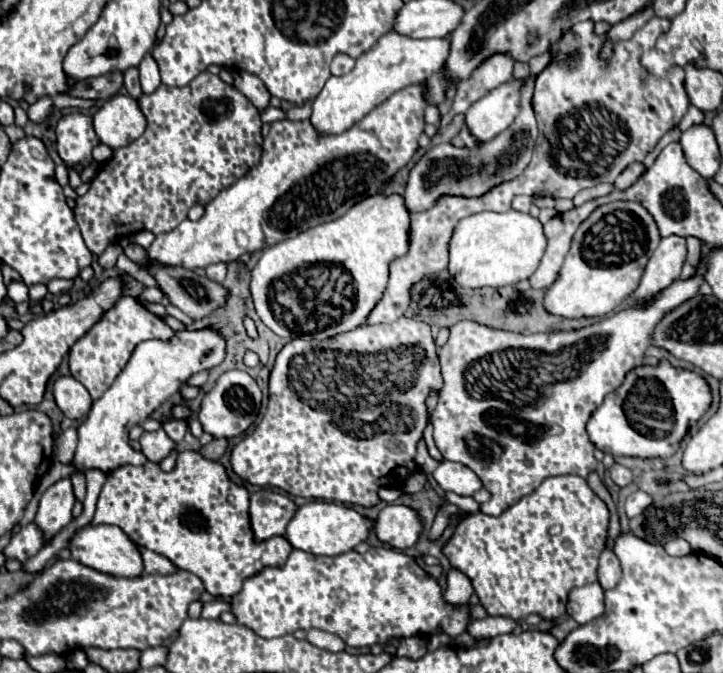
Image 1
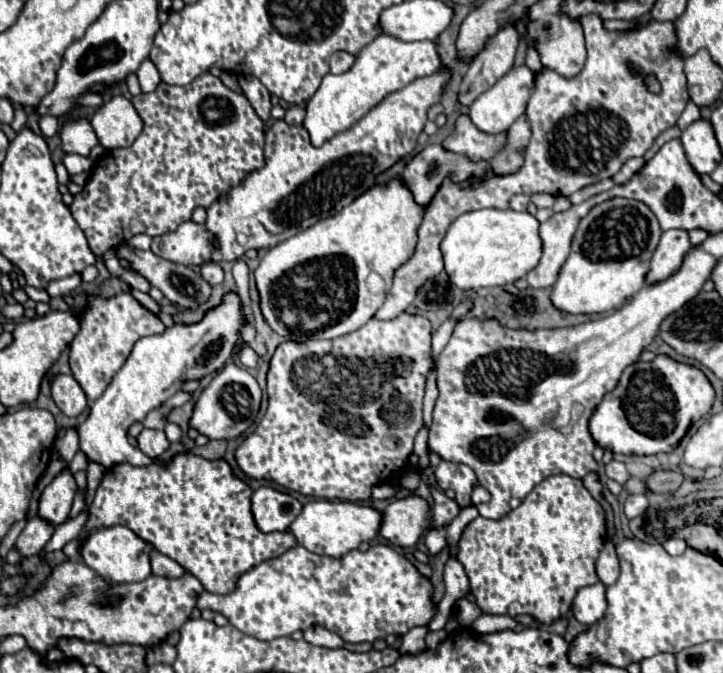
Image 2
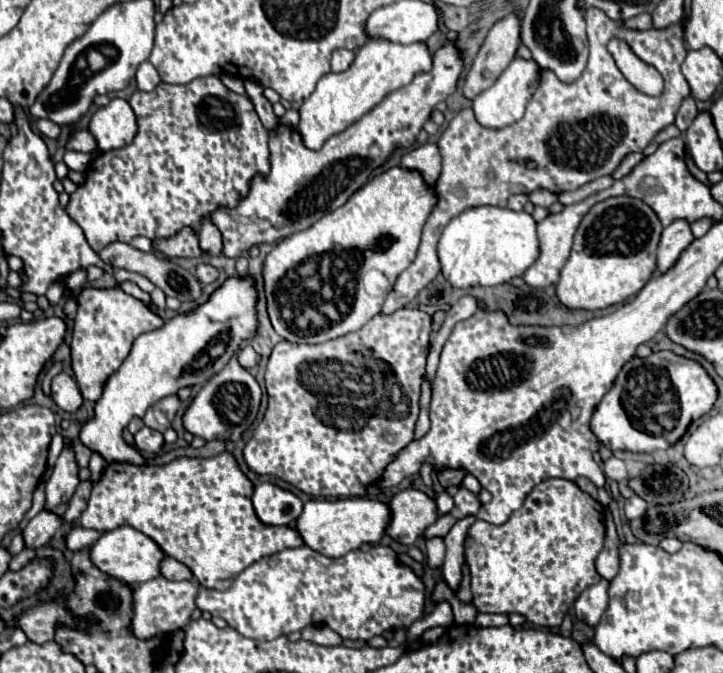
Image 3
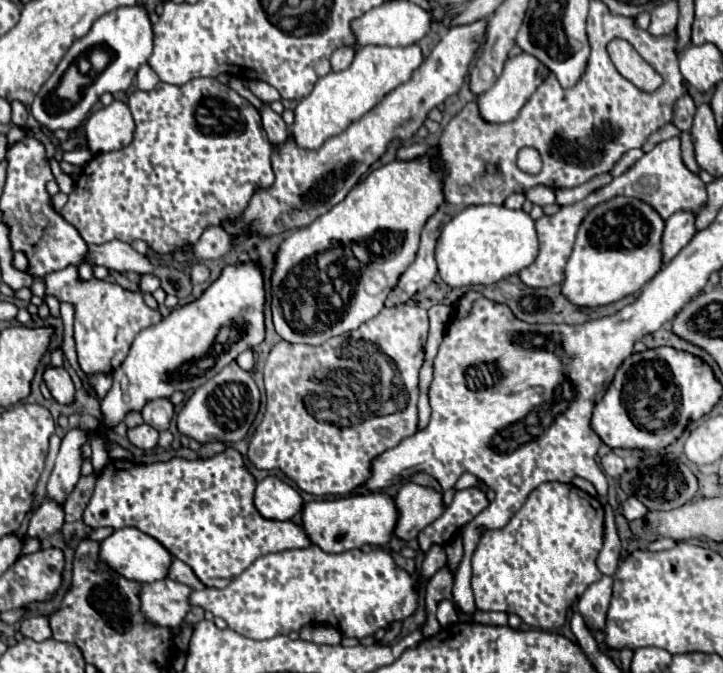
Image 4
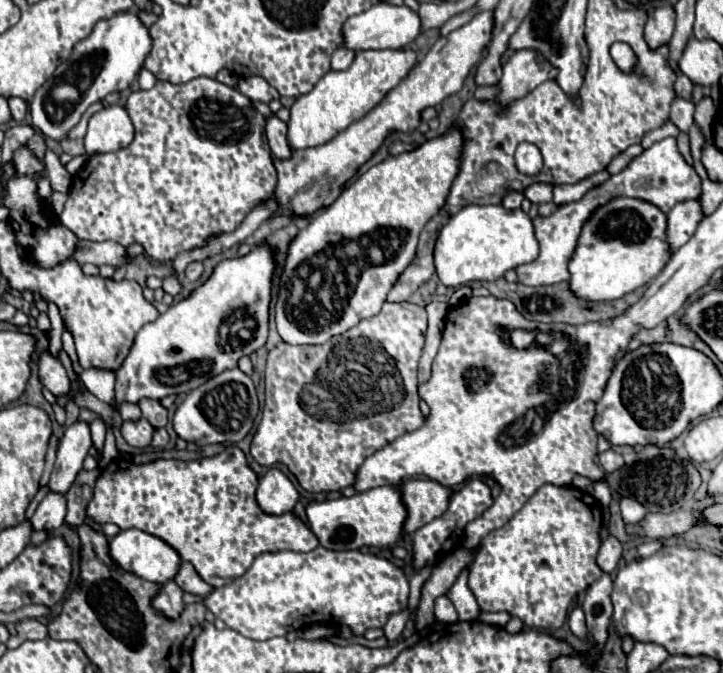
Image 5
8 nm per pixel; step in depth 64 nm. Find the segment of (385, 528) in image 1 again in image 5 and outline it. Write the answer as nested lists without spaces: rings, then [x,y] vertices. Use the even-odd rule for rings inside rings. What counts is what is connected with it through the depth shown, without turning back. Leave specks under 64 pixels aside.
[[[408,480],[402,486],[404,504],[408,506],[408,518],[404,524],[404,532],[414,534],[424,524],[442,516],[448,508],[452,488],[442,486],[436,480]]]

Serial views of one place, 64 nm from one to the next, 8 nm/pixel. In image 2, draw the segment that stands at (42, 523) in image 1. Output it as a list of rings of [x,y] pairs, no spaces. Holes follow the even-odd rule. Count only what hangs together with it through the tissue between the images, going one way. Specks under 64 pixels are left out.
[[[62,470],[42,492],[40,496],[40,510],[38,516],[52,522],[54,526],[68,520],[68,512],[74,500],[78,486],[70,470]]]

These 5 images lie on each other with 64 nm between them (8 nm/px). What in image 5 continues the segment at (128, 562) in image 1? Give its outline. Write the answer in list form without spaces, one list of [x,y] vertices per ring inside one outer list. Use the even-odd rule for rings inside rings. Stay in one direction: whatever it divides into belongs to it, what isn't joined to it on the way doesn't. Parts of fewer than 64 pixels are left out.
[[[134,528],[122,530],[118,536],[114,536],[110,540],[110,556],[114,558],[114,562],[122,570],[134,572],[140,578],[150,580],[150,582],[158,582],[158,584],[164,584],[164,580],[174,580],[174,576],[176,576],[176,572],[180,570],[180,564],[182,564],[180,554],[170,544],[166,544],[158,536],[152,536],[148,532],[134,530]]]

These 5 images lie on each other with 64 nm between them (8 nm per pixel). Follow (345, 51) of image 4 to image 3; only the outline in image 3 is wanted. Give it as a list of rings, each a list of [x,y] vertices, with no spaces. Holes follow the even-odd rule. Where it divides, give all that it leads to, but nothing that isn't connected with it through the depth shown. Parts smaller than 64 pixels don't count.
[[[336,50],[332,54],[332,72],[344,72],[354,60],[354,52],[352,50]]]

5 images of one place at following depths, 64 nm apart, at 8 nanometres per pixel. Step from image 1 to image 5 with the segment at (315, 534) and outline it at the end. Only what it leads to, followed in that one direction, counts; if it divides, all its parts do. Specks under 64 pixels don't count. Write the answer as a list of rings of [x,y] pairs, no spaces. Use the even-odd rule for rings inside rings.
[[[378,486],[352,498],[336,498],[324,502],[312,502],[306,508],[310,530],[316,534],[320,544],[330,550],[354,550],[362,546],[386,548],[394,546],[404,534],[404,520],[408,510],[402,502],[402,492],[398,486]]]

